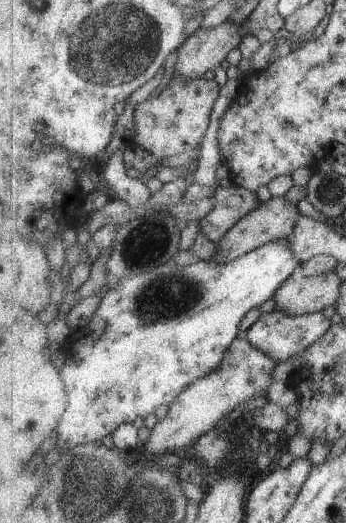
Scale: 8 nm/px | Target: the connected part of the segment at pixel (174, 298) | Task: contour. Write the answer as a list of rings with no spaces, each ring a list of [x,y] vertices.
[[[280,239],[279,241],[272,241],[271,243],[258,247],[233,261],[227,261],[227,263],[203,260],[193,262],[188,266],[182,266],[171,261],[167,264],[157,266],[153,271],[145,272],[138,276],[131,275],[131,277],[123,277],[123,279],[118,281],[115,288],[111,288],[103,296],[99,309],[95,311],[95,315],[93,315],[93,319],[91,319],[91,325],[87,325],[87,327],[73,332],[63,349],[60,348],[57,341],[51,341],[51,339],[49,339],[51,361],[53,361],[53,365],[55,365],[55,369],[60,370],[69,399],[67,411],[57,426],[57,445],[60,446],[60,452],[68,452],[71,451],[71,449],[75,449],[78,445],[100,441],[103,437],[112,435],[120,425],[132,424],[137,417],[144,418],[152,413],[155,414],[157,409],[163,407],[163,405],[170,407],[171,403],[173,403],[187,387],[199,381],[199,379],[207,377],[207,375],[213,373],[215,369],[219,369],[221,363],[223,363],[223,359],[225,359],[225,353],[229,351],[229,347],[233,345],[233,341],[238,338],[241,322],[245,319],[247,313],[257,307],[261,307],[267,299],[274,297],[277,289],[280,289],[282,284],[287,281],[291,275],[299,272],[302,263],[297,261],[297,257],[295,257],[295,253],[291,251],[291,247],[290,239]]]

